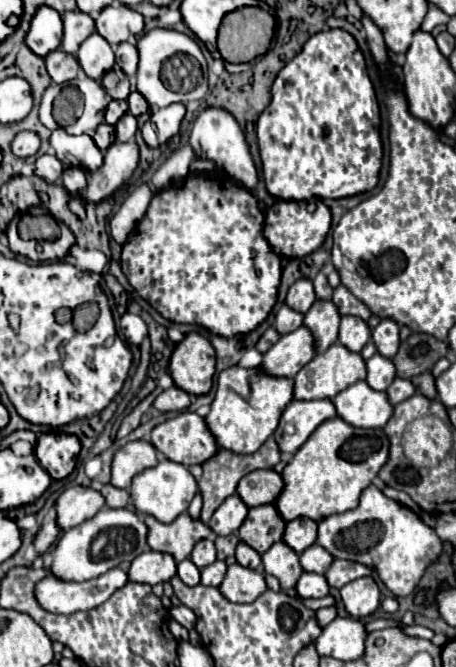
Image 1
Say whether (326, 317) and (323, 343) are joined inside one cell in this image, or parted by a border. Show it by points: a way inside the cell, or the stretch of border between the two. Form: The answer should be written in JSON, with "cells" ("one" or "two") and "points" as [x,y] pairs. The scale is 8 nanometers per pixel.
{"cells":"one","points":[[321,330]]}

